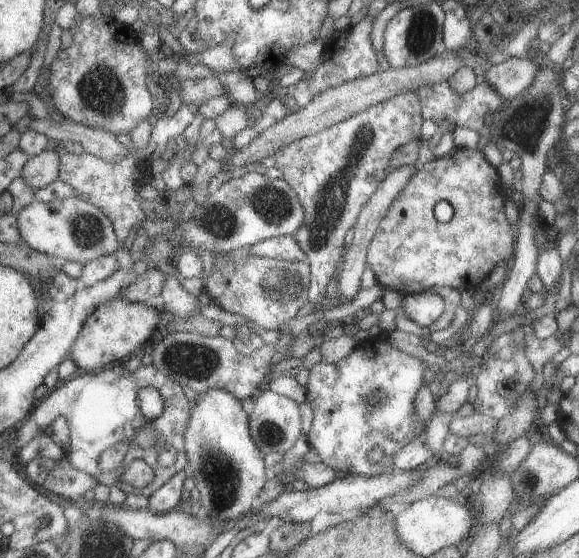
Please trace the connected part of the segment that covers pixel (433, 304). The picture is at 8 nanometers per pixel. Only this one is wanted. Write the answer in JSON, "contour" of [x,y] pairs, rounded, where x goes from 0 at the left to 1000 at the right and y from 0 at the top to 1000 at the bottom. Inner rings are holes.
{"contour":[[[734,520],[693,532],[689,552],[718,582],[739,584],[765,561],[767,539],[758,527]]]}

